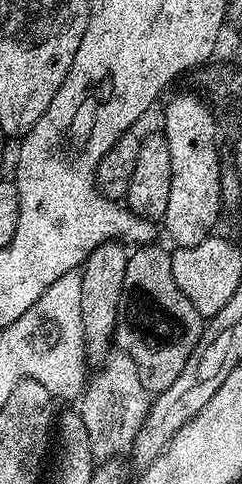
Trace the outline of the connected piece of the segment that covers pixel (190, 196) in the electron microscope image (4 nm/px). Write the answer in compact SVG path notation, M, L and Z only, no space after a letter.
M178 95L166 107L164 134L172 156L172 189L168 192L164 226L179 247L200 245L200 241L211 238L218 214L224 211L220 193L224 163L218 160L218 123L210 112L211 104L202 99Z

